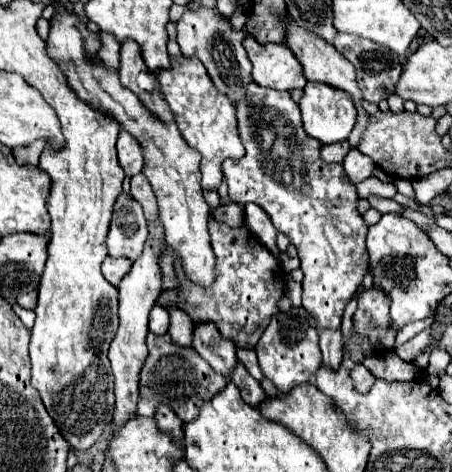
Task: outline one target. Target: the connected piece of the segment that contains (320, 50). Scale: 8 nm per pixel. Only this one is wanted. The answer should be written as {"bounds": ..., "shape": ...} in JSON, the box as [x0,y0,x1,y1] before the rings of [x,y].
{"bounds":[285,19,369,145],"shape":[[[289,19],[289,37],[285,37],[285,45],[287,45],[287,47],[295,53],[295,57],[301,61],[307,81],[327,83],[327,85],[331,85],[331,87],[337,87],[337,89],[343,89],[343,91],[351,93],[359,115],[357,115],[357,125],[355,125],[355,129],[353,129],[351,135],[349,135],[349,143],[351,143],[351,145],[357,145],[359,139],[361,139],[361,135],[363,135],[363,131],[365,131],[365,125],[367,125],[369,115],[367,115],[367,111],[365,111],[363,105],[361,105],[361,103],[363,103],[363,93],[361,93],[361,89],[359,89],[359,85],[357,85],[357,81],[355,81],[355,69],[353,69],[353,65],[351,65],[341,53],[337,53],[337,49],[333,49],[333,45],[329,45],[327,41],[321,41],[321,37],[317,37],[315,33],[309,33],[307,29],[301,29],[293,19]]]}

